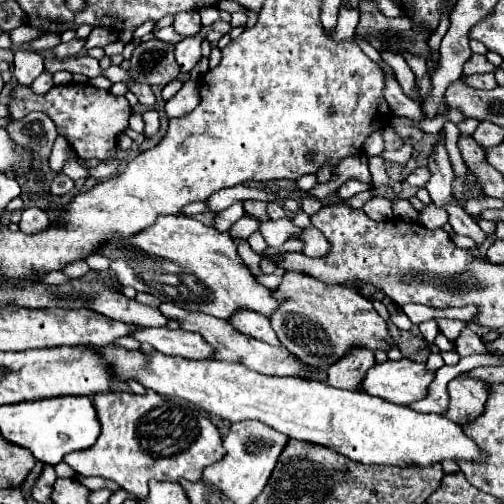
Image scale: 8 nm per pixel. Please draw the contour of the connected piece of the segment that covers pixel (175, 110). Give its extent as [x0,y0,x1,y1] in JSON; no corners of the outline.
[166,79,200,118]

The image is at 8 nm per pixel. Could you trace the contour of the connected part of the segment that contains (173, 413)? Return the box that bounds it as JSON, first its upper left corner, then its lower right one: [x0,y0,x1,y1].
[64,390,226,498]

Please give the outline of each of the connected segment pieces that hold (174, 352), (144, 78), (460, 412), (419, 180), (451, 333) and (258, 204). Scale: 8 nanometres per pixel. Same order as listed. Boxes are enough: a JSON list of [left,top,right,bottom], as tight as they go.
[[130,328,214,360],[130,38,180,86],[446,374,488,424],[406,167,430,188],[436,318,466,340],[244,200,268,222]]

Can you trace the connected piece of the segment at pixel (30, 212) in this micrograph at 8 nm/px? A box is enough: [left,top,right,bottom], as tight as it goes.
[18,206,50,234]

